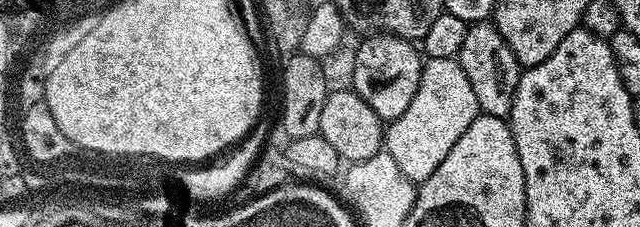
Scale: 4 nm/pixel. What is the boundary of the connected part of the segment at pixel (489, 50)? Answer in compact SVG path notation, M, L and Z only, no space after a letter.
M492 20L475 21L468 26L463 45L455 60L463 67L463 75L467 75L472 89L475 90L478 110L492 117L508 118L523 66L515 59L515 51L511 51L507 39L499 35Z

